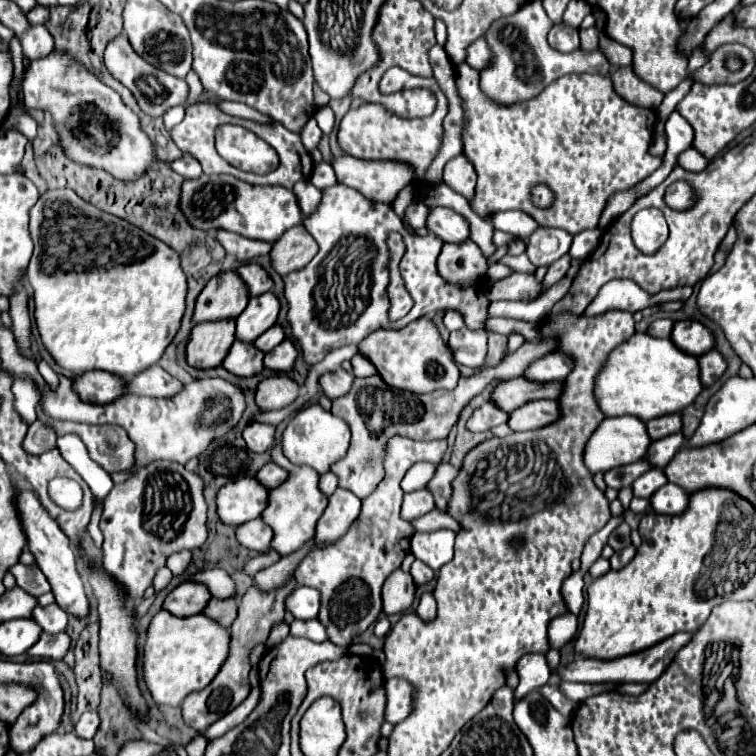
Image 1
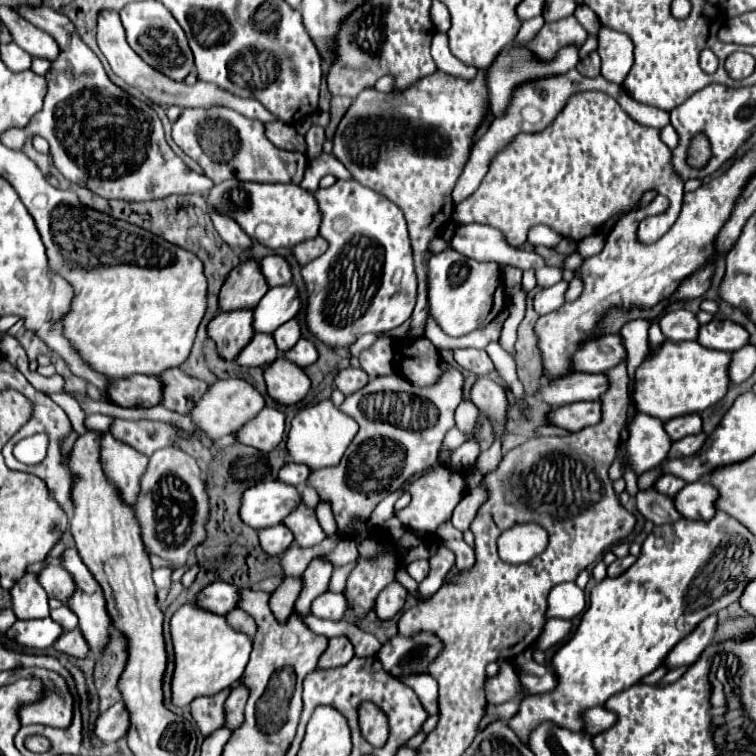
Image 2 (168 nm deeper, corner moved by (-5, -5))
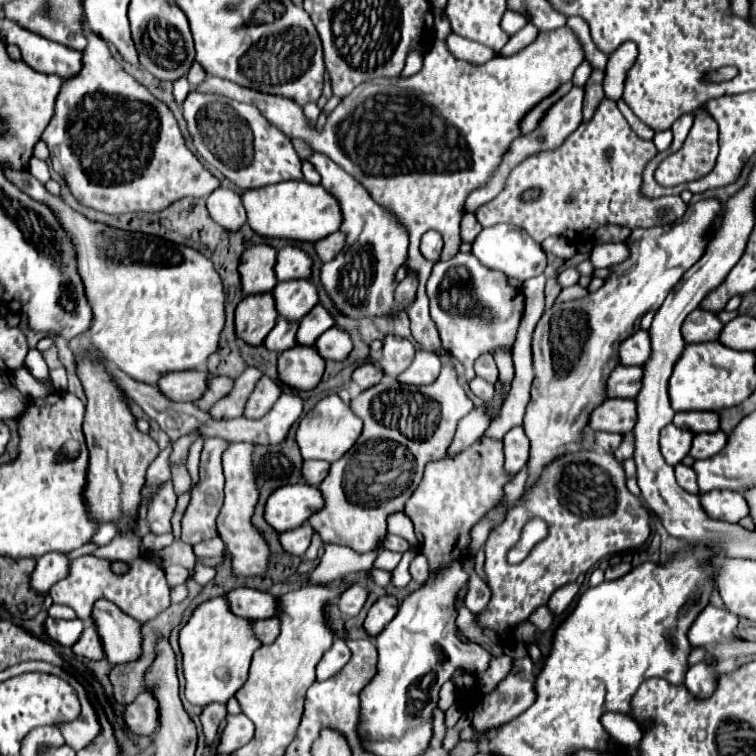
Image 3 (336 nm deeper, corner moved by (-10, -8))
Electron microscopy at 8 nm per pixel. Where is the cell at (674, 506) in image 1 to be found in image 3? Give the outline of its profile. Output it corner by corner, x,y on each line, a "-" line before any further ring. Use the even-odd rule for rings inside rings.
710,490
700,496
702,506
710,518
718,518
724,522
740,522
750,514
748,502
740,492
732,490

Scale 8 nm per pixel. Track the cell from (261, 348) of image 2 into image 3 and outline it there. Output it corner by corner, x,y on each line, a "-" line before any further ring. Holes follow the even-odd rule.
278,318
272,332
266,336
264,346
268,350
278,350
278,352
292,348
296,344
298,326
300,326
300,322
286,322
286,318

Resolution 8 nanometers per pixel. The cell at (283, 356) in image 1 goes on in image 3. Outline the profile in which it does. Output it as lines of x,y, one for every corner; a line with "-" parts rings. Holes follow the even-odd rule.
342,328
326,330
316,340
314,346
318,346
318,352
322,354
324,360
344,360
354,348
350,334
346,330
342,330

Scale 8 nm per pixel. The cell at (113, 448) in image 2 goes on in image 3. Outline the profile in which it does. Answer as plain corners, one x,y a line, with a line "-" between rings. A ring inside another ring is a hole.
166,484
166,486
154,496
154,500
150,502
150,508
148,508
148,518
146,518
146,520
148,520
152,532
158,532
158,534
172,532
170,518
172,518
172,512
174,512
174,504
176,504
174,490
168,488
168,484

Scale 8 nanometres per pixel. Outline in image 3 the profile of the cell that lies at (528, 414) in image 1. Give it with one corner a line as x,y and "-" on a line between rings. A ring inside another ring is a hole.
612,398
592,412
588,426
592,430
626,434
634,428
634,422
636,422
634,398

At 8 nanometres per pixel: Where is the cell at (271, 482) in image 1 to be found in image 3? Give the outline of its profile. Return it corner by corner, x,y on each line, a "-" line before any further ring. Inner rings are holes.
306,460
304,466
302,466
302,476
306,478
308,484
312,486
318,486
326,474
330,470
330,464
328,462
320,462
320,460

